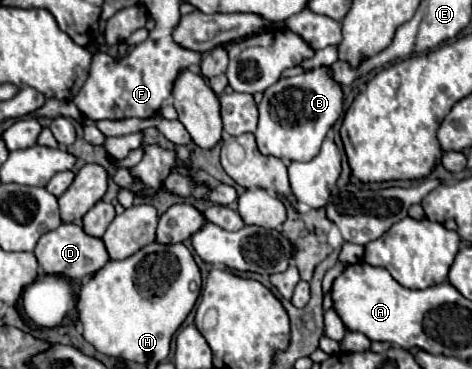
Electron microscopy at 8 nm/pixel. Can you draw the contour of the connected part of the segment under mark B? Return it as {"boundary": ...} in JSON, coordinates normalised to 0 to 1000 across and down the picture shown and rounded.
{"boundary":[[[691,182],[661,187],[640,203],[593,214],[585,230],[559,247],[559,268],[547,285],[551,328],[542,350],[542,388],[559,420],[581,420],[602,442],[665,431],[678,393],[716,328],[725,306],[725,241],[699,209]]]}

